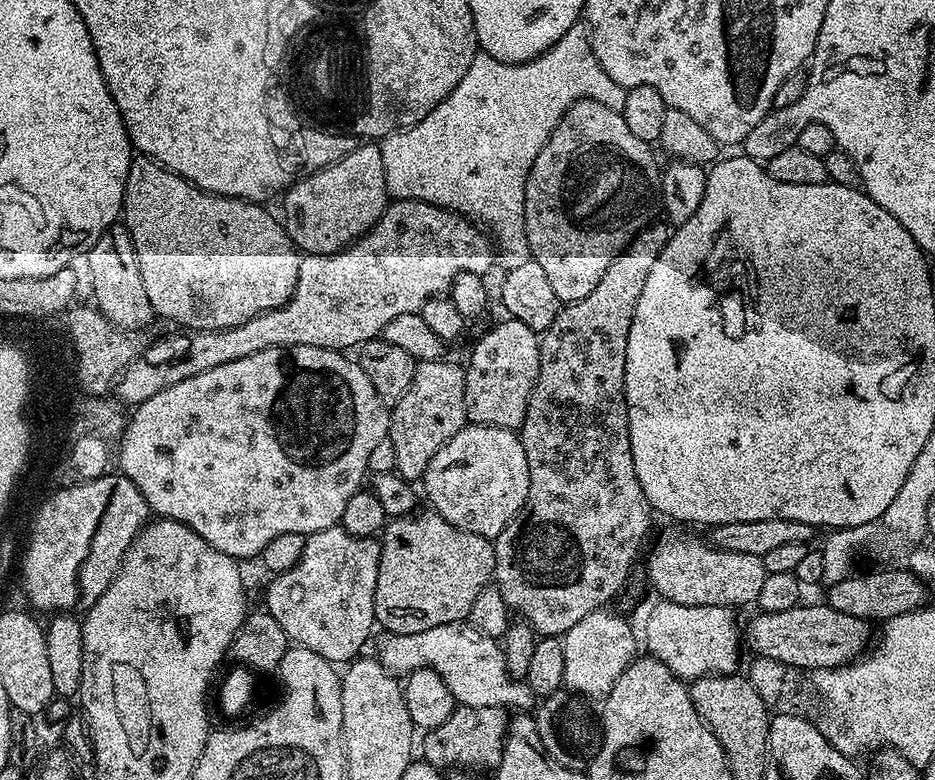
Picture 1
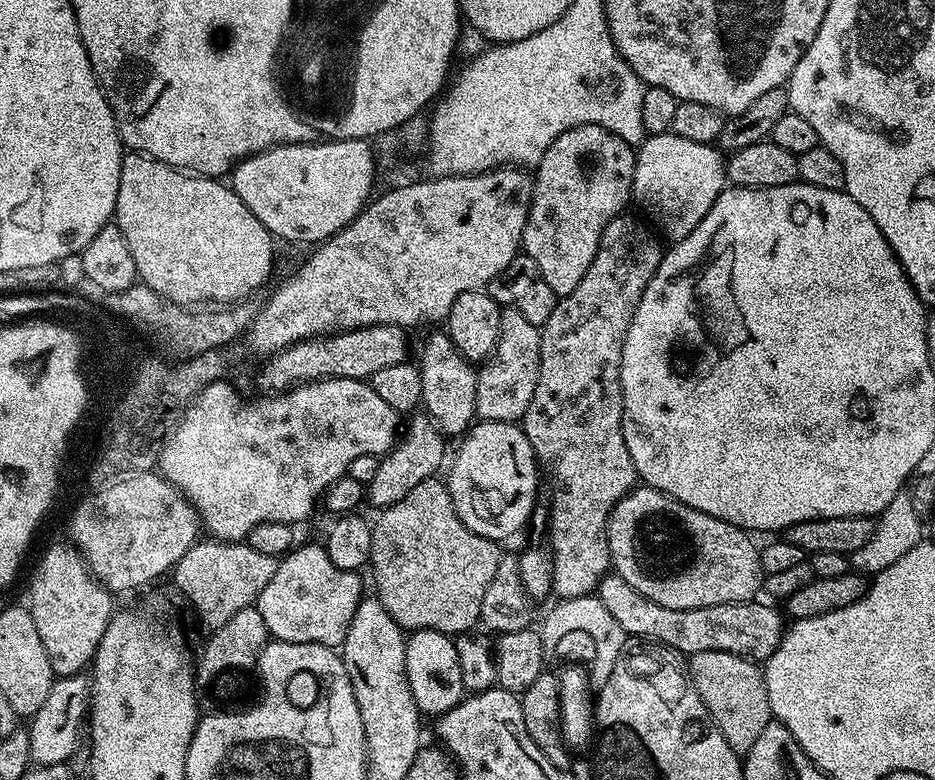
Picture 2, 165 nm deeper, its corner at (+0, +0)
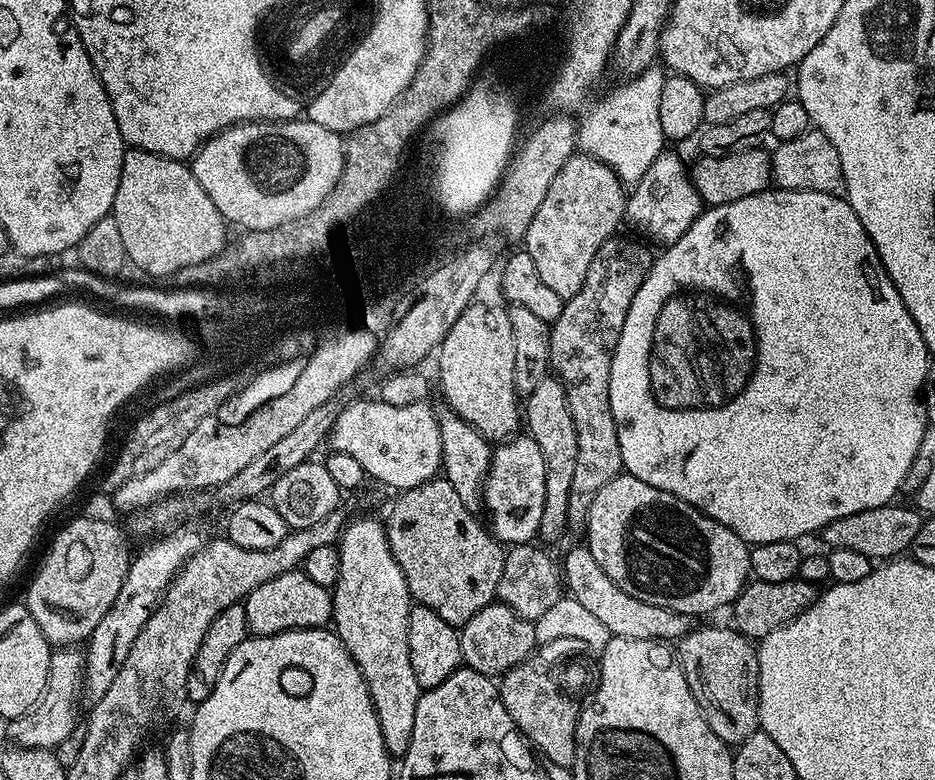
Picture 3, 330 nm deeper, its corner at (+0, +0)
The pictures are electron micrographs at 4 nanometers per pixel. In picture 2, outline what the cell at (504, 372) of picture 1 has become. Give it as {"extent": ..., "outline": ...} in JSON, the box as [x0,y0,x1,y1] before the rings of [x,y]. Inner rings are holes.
{"extent":[476,308,540,422],"outline":[[[505,308],[500,313],[500,333],[496,349],[491,356],[479,365],[476,374],[476,415],[480,420],[490,422],[523,421],[526,410],[530,406],[530,398],[534,398],[534,386],[538,386],[538,370],[540,369],[540,328],[528,321],[518,310]]]}

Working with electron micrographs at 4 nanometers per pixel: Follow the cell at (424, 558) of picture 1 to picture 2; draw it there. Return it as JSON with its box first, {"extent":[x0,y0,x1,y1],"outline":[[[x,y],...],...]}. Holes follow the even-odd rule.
{"extent":[370,478,502,634],"outline":[[[433,478],[418,482],[402,502],[383,509],[372,524],[370,542],[370,569],[372,580],[376,583],[375,599],[386,606],[390,618],[409,633],[418,630],[438,630],[449,634],[468,634],[472,627],[480,624],[482,598],[486,595],[486,586],[498,570],[502,555],[501,545],[471,532],[458,518],[450,490],[443,479]]]}

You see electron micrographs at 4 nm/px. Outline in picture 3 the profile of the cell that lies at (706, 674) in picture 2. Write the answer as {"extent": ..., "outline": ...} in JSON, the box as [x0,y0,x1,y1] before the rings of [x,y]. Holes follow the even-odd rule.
{"extent":[678,626,760,746],"outline":[[[696,626],[678,641],[678,659],[686,674],[686,682],[710,730],[714,730],[714,734],[729,746],[739,746],[760,727],[757,651],[757,645],[732,626]]]}

